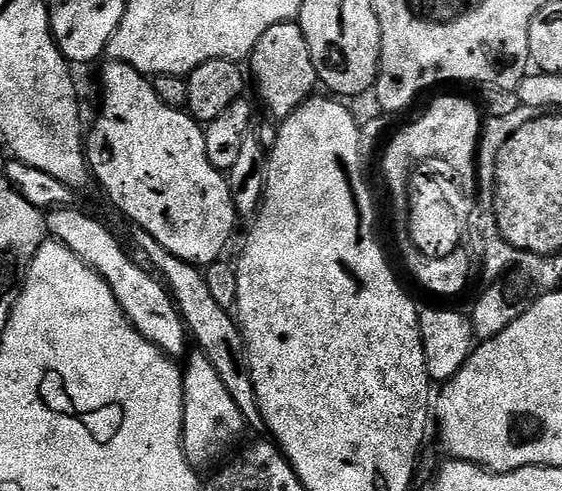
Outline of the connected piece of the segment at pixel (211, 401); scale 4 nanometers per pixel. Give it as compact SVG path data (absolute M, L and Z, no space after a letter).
M202 351L188 352L185 357L186 361L187 365L182 366L183 454L195 470L211 471L224 460L222 457L227 452L230 454L236 448L234 445L238 443L243 429L245 430L245 422L241 415L241 407L233 403L233 395L229 395L229 390L225 388L221 375L217 375L217 367L209 363L205 354Z

